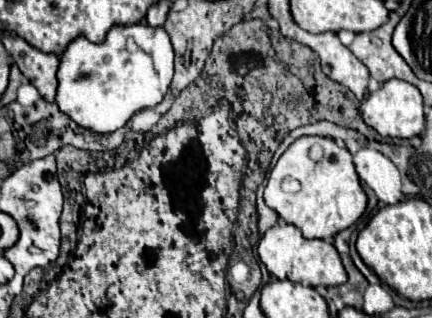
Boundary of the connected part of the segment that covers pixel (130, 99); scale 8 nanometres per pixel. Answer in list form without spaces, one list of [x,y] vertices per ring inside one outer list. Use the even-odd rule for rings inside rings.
[[[117,24],[99,44],[77,36],[57,58],[55,104],[77,126],[95,130],[95,134],[111,134],[123,128],[135,112],[157,106],[173,78],[173,46],[169,34],[161,26]]]

